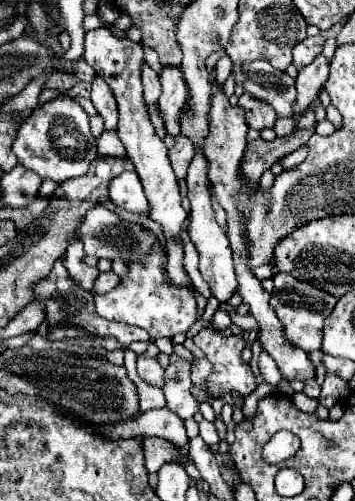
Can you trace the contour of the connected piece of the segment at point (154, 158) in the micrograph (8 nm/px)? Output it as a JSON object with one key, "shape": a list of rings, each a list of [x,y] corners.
{"shape":[[[106,26],[86,32],[86,44],[84,46],[86,46],[84,60],[96,70],[96,74],[100,74],[104,78],[104,82],[108,84],[108,88],[112,90],[112,94],[118,102],[118,114],[120,114],[118,136],[120,136],[122,144],[126,146],[130,160],[136,166],[136,174],[142,180],[146,198],[152,206],[150,218],[154,222],[162,224],[166,238],[180,238],[182,222],[186,220],[188,214],[180,206],[178,182],[176,182],[176,176],[174,176],[170,160],[168,160],[168,150],[166,150],[162,138],[158,138],[154,134],[154,128],[152,128],[152,122],[148,118],[144,98],[142,98],[140,72],[142,72],[142,64],[144,64],[144,48],[142,48],[142,44],[132,42],[128,38],[114,36],[112,30]]]}

